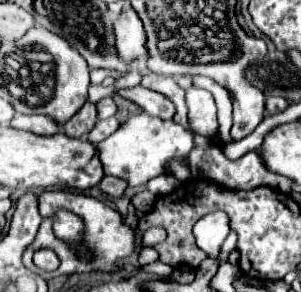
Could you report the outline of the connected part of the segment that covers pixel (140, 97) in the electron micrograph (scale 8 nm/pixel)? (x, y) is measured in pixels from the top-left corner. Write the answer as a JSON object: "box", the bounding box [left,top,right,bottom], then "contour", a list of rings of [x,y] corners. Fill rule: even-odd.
{"box":[118,85,176,120],"contour":[[[142,85],[132,87],[132,89],[124,89],[124,91],[118,91],[118,93],[124,99],[130,99],[136,105],[140,105],[148,115],[170,120],[174,117],[174,113],[176,113],[176,107],[174,107],[174,103],[170,99],[166,99],[162,93],[150,91],[146,87],[142,87]]]}

